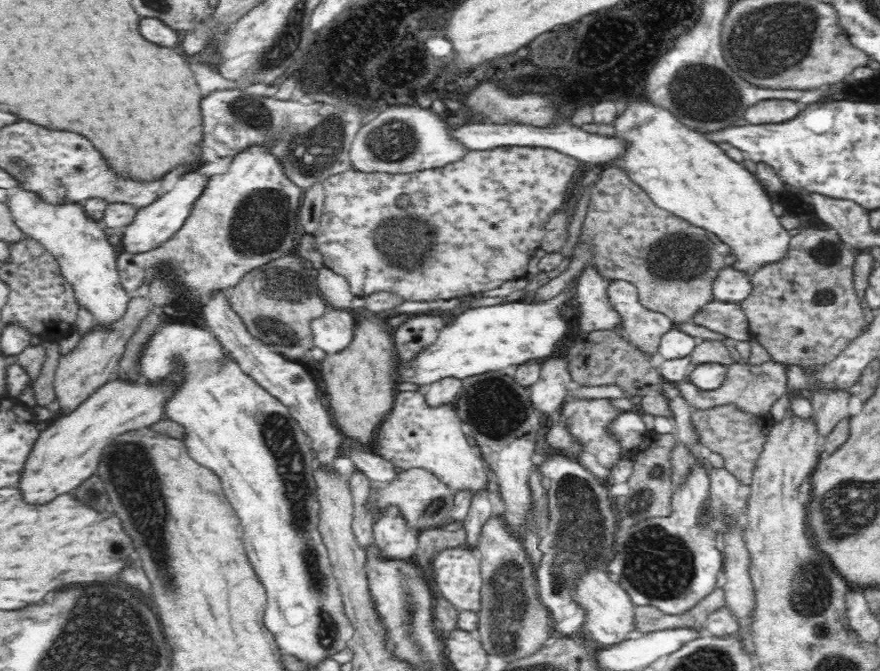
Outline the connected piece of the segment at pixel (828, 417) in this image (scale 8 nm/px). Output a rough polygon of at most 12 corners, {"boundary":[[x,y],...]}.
{"boundary":[[812,391],[821,438],[850,418],[846,391]]}

